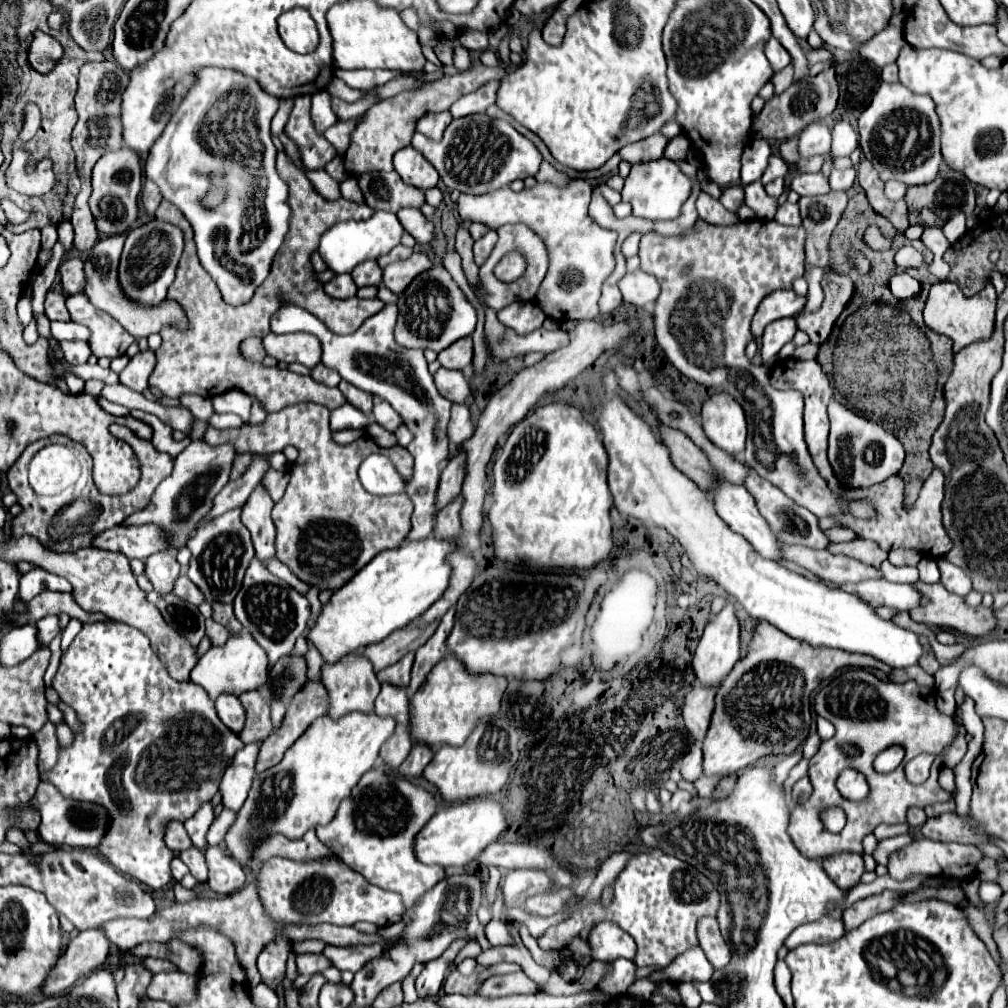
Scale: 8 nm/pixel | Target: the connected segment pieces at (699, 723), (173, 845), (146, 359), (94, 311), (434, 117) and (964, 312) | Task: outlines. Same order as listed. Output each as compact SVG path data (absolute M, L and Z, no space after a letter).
M697 681L685 697L683 719L685 719L689 733L697 741L701 741L709 729L711 715L715 709L715 695L717 695L717 687L707 687Z
M169 821L165 829L165 845L173 851L189 849L189 845L179 845L179 821Z
M139 351L135 357L131 357L129 365L119 373L119 379L125 387L143 393L149 387L149 375L155 369L155 353L149 351Z
M85 293L69 295L67 307L71 321L87 325L87 329L91 331L89 347L95 357L121 357L135 342L135 338L121 327L119 321L115 321L109 313L93 307Z
M441 111L441 113L425 113L421 117L421 121L417 121L417 131L433 137L433 139L441 139L441 133L447 129L447 125L451 123L451 113L449 111Z
M942 281L931 286L927 303L923 309L925 325L931 327L937 333L943 333L953 339L953 351L959 353L963 347L987 341L995 331L995 311L997 306L997 294L992 284L977 295L966 297L957 284L950 281Z

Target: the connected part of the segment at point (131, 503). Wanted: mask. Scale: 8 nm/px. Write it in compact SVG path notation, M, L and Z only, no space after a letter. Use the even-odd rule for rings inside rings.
M113 423L109 431L117 439L131 445L135 455L139 457L139 469L141 469L139 483L124 495L101 494L92 479L92 458L83 445L71 441L65 435L51 435L35 441L23 451L23 455L7 471L9 487L13 493L19 495L19 503L23 505L23 513L13 517L11 521L13 539L31 535L47 549L53 549L57 553L75 553L83 547L91 547L91 539L97 533L121 525L129 515L133 515L139 509L145 509L151 503L157 485L173 471L173 459L167 453L159 453L151 441L138 437L125 425ZM61 505L65 507L61 509Z

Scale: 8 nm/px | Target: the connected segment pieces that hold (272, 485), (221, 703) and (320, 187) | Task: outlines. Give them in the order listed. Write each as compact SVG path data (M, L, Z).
M263 475L261 483L265 485L265 489L269 491L273 501L279 501L285 493L285 485L289 481L289 475Z
M219 695L215 699L215 709L217 709L217 715L219 719L223 721L223 725L227 725L233 733L239 733L243 729L243 723L245 723L245 709L243 705L237 701L235 695Z
M305 169L305 173L307 173L309 181L313 183L313 187L315 187L325 199L339 199L339 197L341 197L341 193L339 193L339 181L333 181L333 179L325 173L325 169L319 169L319 171L307 171L307 169Z

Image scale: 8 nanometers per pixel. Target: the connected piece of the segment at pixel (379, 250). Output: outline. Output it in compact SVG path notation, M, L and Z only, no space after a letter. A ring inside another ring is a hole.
M375 211L371 219L367 221L341 221L335 223L333 229L326 231L320 239L318 252L335 273L351 273L351 269L367 259L377 259L379 255L389 253L401 239L403 227L399 225L399 219L395 213L389 211Z

